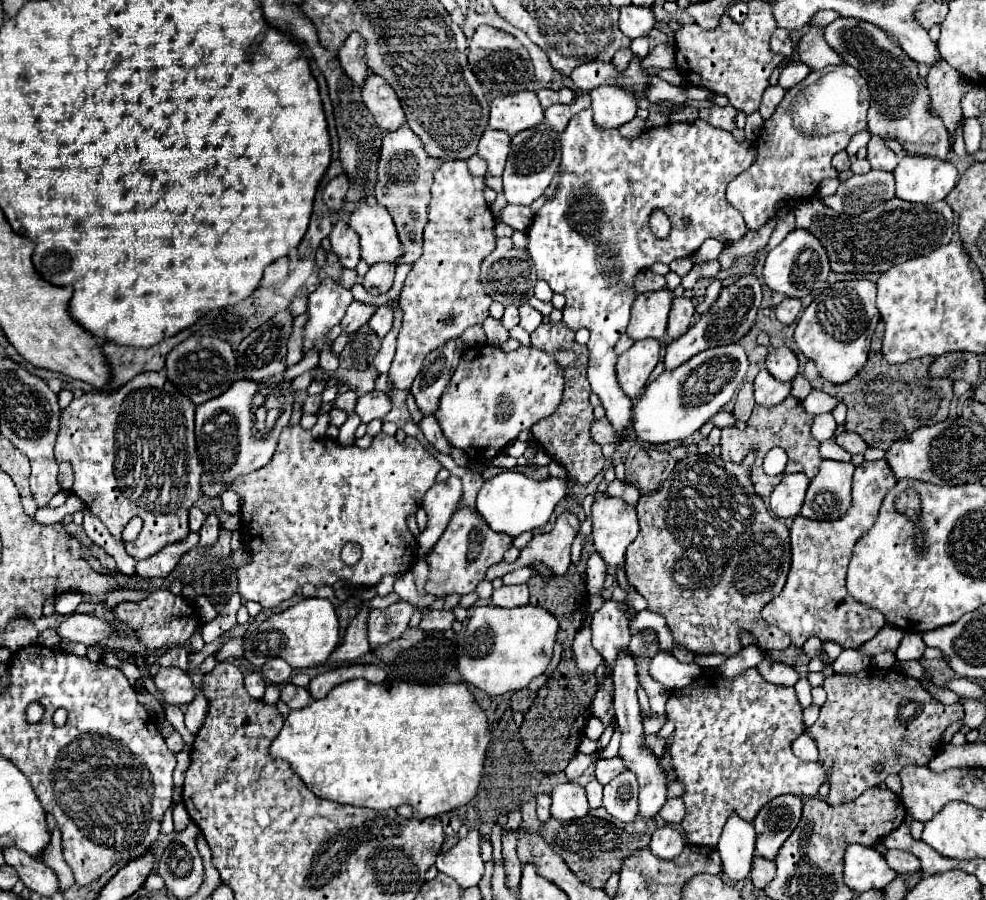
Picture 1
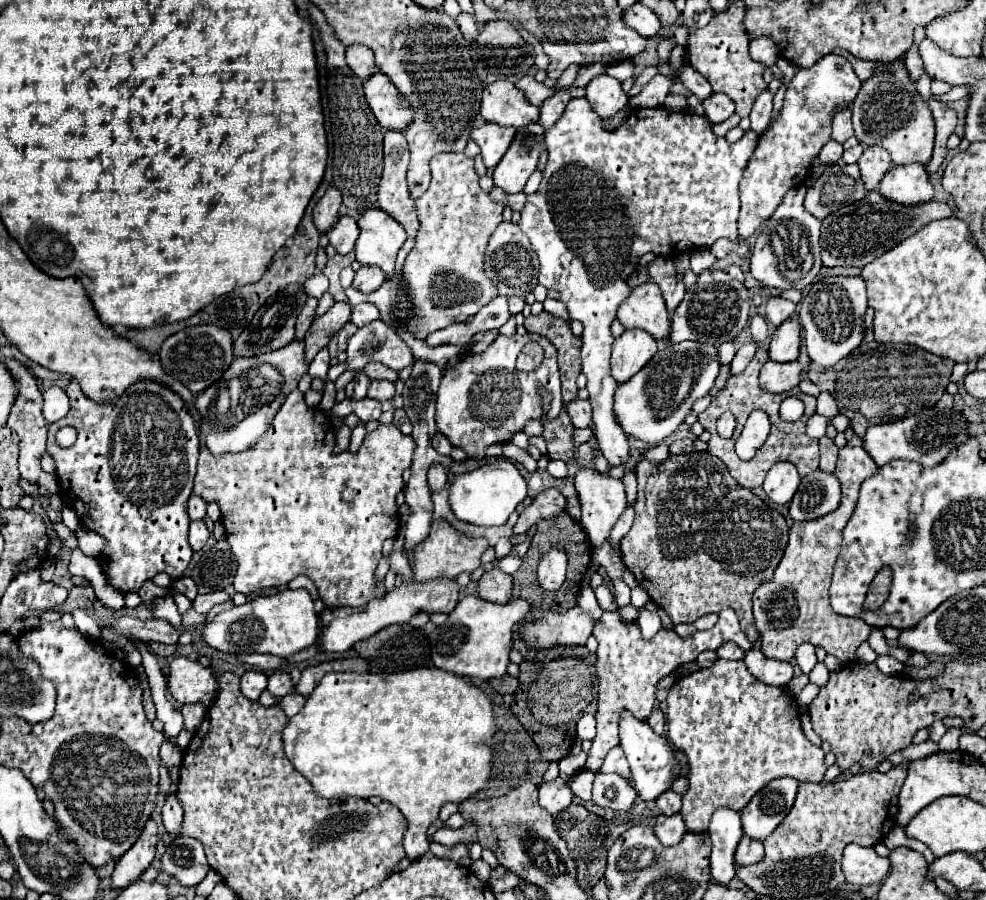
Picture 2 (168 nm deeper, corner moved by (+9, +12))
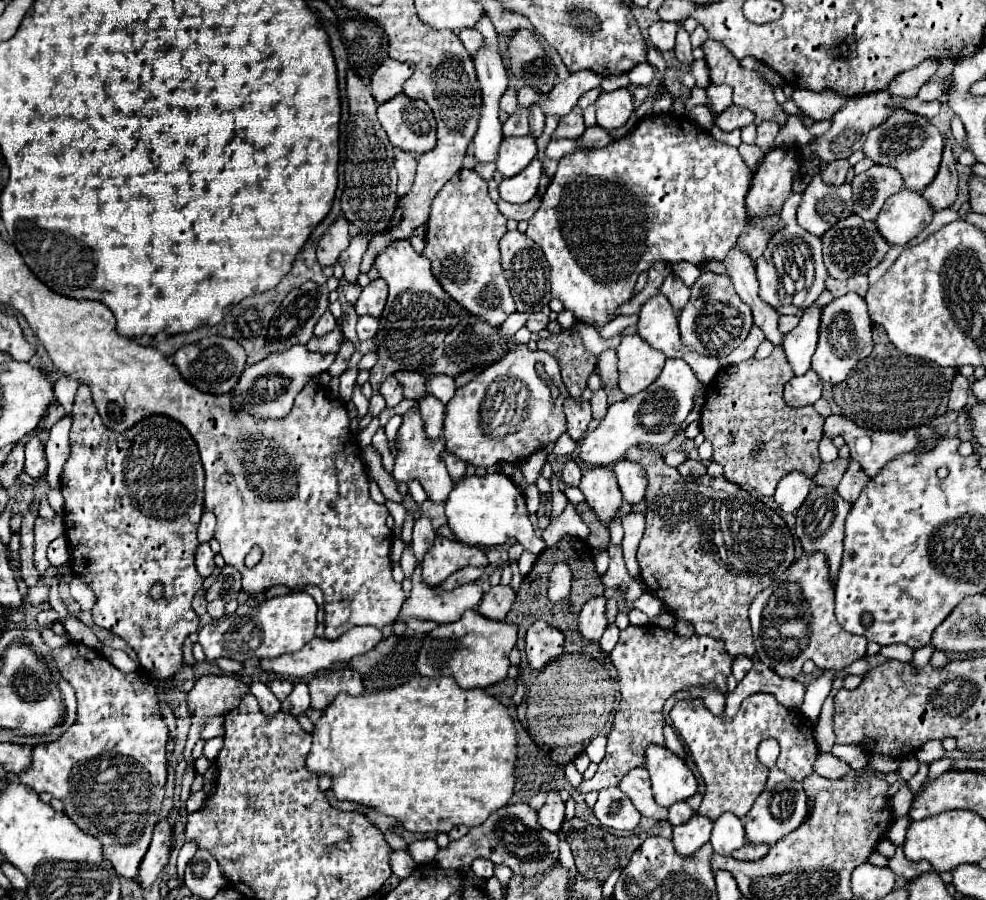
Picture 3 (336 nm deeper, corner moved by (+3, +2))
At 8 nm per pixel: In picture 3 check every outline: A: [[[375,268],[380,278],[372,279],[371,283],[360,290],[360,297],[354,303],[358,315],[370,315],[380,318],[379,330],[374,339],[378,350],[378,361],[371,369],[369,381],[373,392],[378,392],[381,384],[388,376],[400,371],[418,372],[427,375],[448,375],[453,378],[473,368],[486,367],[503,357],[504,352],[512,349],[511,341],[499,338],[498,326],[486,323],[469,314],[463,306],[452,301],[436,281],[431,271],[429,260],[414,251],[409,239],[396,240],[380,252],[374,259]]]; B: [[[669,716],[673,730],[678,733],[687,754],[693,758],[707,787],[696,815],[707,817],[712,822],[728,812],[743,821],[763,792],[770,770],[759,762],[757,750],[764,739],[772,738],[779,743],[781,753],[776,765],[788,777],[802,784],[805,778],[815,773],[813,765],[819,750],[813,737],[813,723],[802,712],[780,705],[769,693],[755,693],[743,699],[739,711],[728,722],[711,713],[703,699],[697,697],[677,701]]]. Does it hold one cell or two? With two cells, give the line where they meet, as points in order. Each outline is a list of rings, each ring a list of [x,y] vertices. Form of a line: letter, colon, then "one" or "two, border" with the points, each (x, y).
A: two, border (379, 278), (387, 285), (387, 295), (380, 318)
B: one

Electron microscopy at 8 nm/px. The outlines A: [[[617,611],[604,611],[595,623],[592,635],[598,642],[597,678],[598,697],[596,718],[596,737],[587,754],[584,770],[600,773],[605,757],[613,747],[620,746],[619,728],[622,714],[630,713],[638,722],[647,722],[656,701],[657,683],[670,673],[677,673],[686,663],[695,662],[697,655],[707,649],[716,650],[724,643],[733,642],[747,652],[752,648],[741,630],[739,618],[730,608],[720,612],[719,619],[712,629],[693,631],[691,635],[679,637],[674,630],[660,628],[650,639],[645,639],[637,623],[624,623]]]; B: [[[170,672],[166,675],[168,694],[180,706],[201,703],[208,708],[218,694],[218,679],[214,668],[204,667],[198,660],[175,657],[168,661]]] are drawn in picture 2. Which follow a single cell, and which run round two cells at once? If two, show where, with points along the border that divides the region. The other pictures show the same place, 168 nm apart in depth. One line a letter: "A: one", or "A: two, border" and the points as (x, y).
A: one
B: one

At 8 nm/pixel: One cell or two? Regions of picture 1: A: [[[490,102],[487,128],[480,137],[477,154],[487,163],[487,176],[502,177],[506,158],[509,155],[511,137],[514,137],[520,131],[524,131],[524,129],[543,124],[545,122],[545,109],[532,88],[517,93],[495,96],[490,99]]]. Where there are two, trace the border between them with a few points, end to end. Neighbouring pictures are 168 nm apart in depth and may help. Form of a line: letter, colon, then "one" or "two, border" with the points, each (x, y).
A: two, border (487, 128), (503, 130), (511, 136)

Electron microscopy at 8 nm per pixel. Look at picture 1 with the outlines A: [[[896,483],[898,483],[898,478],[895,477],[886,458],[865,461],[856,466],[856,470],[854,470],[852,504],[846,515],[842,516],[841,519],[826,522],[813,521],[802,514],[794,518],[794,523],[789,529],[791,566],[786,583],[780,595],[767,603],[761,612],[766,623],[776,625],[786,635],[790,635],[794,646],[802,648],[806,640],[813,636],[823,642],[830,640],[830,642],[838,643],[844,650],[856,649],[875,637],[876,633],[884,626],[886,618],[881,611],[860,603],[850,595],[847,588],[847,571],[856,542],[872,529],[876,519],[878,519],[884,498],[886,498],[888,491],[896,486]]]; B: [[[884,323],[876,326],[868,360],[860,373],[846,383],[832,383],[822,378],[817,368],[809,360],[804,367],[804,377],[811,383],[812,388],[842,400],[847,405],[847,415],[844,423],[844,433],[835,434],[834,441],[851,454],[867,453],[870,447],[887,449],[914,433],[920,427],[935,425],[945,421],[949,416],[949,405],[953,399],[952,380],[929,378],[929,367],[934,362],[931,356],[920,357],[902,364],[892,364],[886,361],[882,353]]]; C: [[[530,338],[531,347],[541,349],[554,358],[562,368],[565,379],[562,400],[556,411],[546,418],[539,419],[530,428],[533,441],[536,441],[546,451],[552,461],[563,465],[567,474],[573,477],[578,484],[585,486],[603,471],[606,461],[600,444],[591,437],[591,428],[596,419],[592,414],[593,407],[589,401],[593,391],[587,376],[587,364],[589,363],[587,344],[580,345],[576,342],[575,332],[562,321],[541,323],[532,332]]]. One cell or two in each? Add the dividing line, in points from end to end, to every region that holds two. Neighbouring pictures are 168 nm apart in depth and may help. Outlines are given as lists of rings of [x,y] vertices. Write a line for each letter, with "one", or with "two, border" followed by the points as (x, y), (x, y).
A: one
B: two, border (846, 431), (855, 432), (871, 446)
C: one

